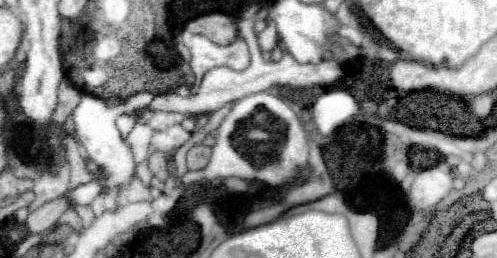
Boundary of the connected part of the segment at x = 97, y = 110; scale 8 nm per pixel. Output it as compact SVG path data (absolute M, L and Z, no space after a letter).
M84 94L82 102L72 112L74 126L76 126L74 136L86 148L86 154L90 156L90 160L98 166L98 182L104 188L112 188L112 190L128 188L130 182L136 178L134 152L130 144L122 138L120 130L116 128L116 114L124 114L124 112L130 112L128 102L122 102L120 106L106 106L102 98L92 96L92 94Z

